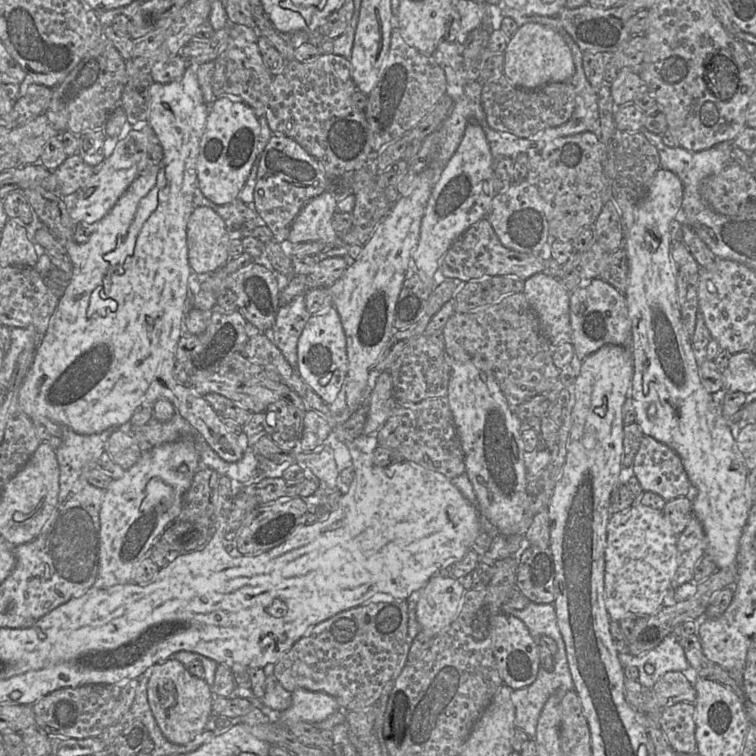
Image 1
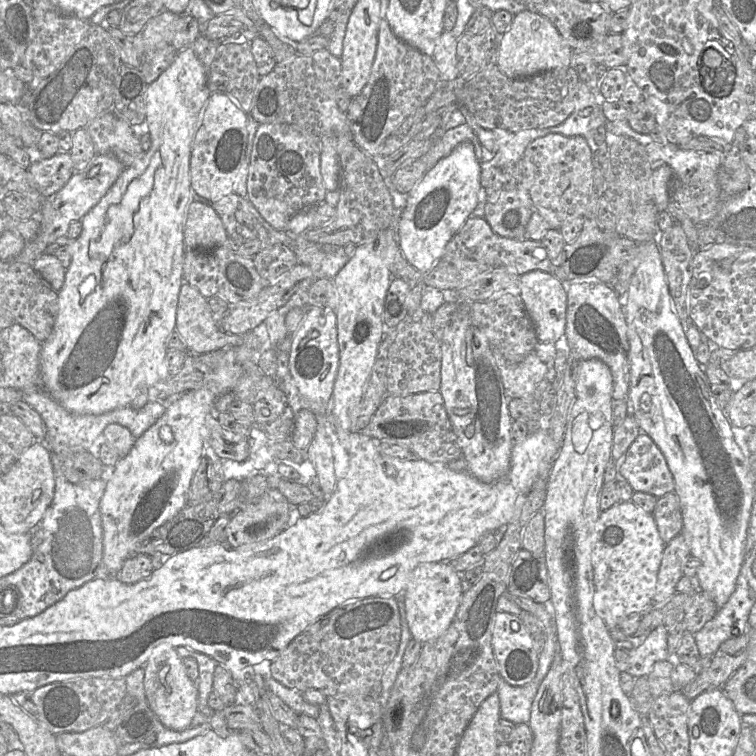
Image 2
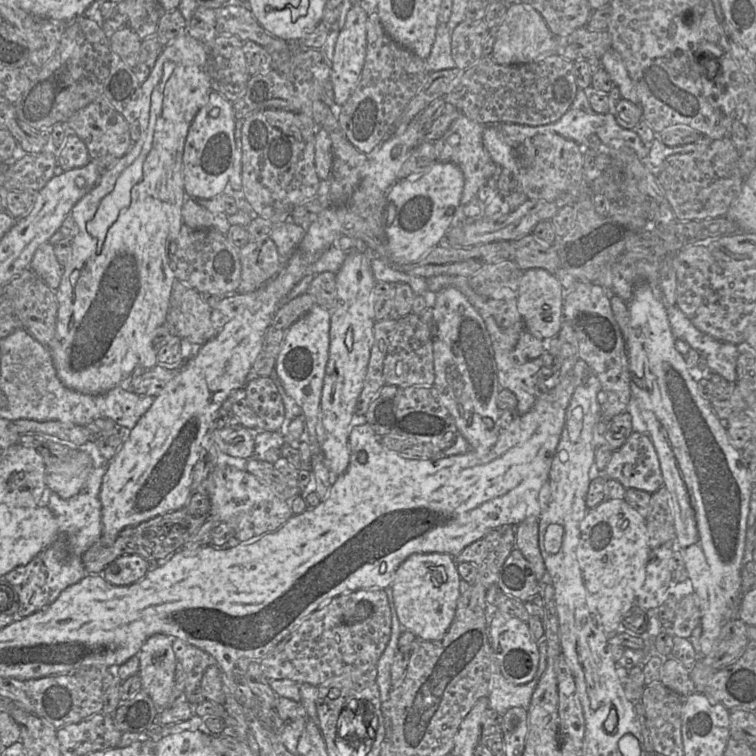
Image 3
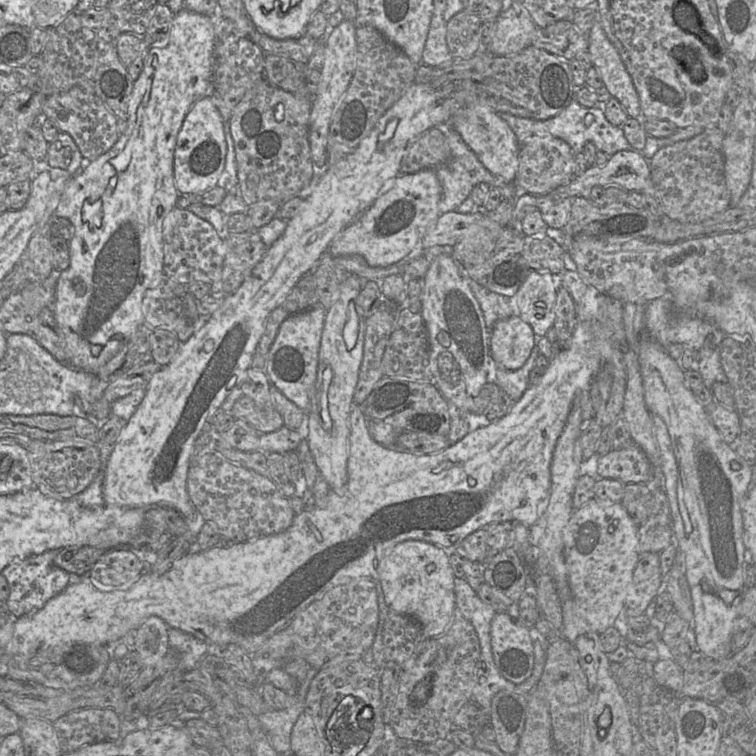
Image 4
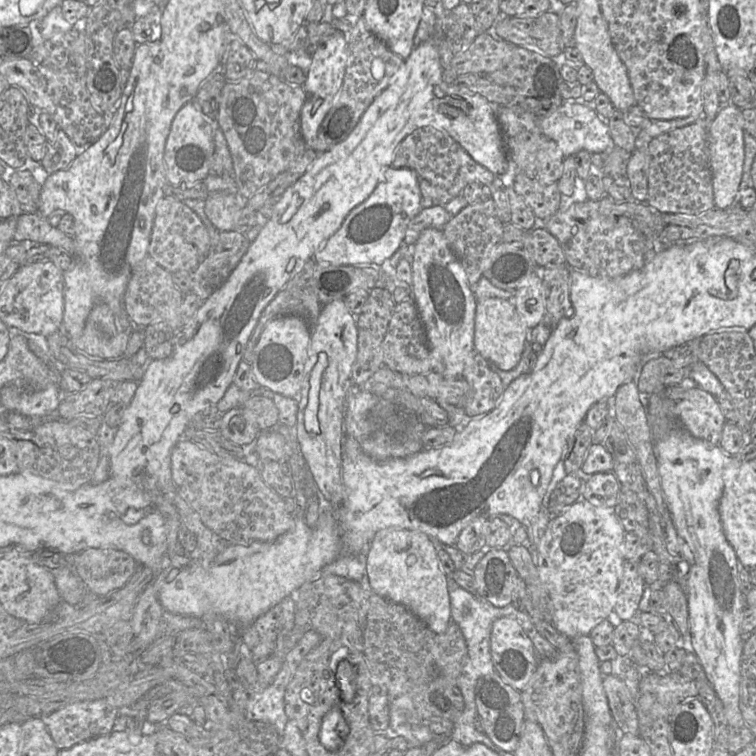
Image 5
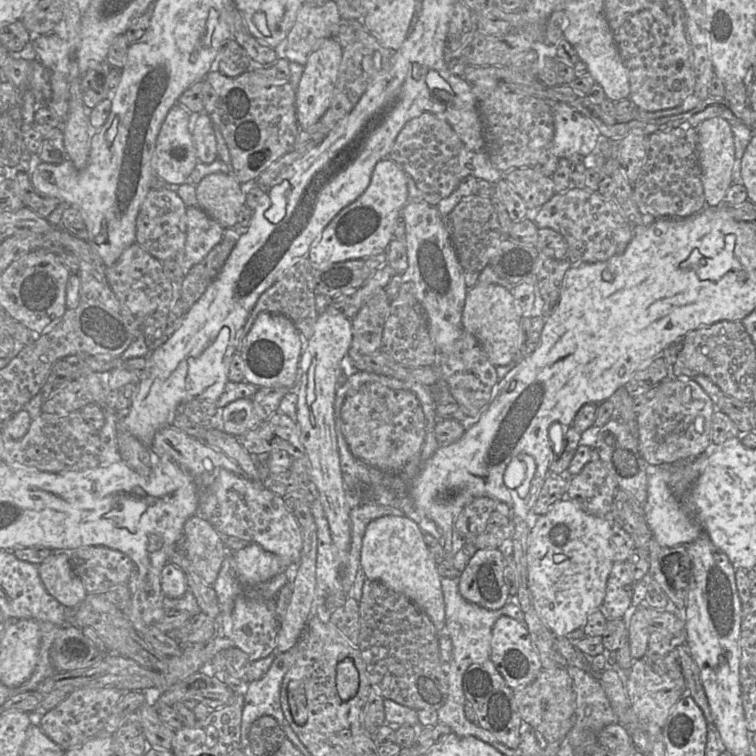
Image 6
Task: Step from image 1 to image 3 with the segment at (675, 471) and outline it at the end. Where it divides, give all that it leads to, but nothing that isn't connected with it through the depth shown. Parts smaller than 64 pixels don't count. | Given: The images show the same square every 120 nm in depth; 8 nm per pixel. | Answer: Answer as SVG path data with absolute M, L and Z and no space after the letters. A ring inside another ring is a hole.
M632 432L626 442L612 453L604 476L617 480L626 489L636 488L653 494L664 486L660 462L651 438L645 432Z

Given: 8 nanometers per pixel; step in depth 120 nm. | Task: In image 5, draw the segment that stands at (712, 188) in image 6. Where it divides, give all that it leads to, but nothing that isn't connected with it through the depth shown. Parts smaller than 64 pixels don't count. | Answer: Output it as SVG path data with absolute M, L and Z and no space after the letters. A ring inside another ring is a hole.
M729 103L722 105L708 128L708 150L712 169L715 208L727 209L735 204L739 191L744 164L744 120L741 108Z

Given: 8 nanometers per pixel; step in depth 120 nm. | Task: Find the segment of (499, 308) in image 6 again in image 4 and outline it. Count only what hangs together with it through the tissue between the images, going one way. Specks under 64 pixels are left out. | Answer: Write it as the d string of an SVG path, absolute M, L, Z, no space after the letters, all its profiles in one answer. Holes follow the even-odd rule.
M519 316L498 321L490 333L490 354L504 370L517 370L535 346L534 332Z

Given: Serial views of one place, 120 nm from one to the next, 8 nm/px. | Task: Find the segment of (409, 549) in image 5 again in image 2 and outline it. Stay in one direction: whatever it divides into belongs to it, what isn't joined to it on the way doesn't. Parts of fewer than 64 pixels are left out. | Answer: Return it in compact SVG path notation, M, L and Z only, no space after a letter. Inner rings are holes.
M449 562L422 563L412 571L403 595L412 639L420 643L436 640L451 626L460 606L463 595L460 575Z

